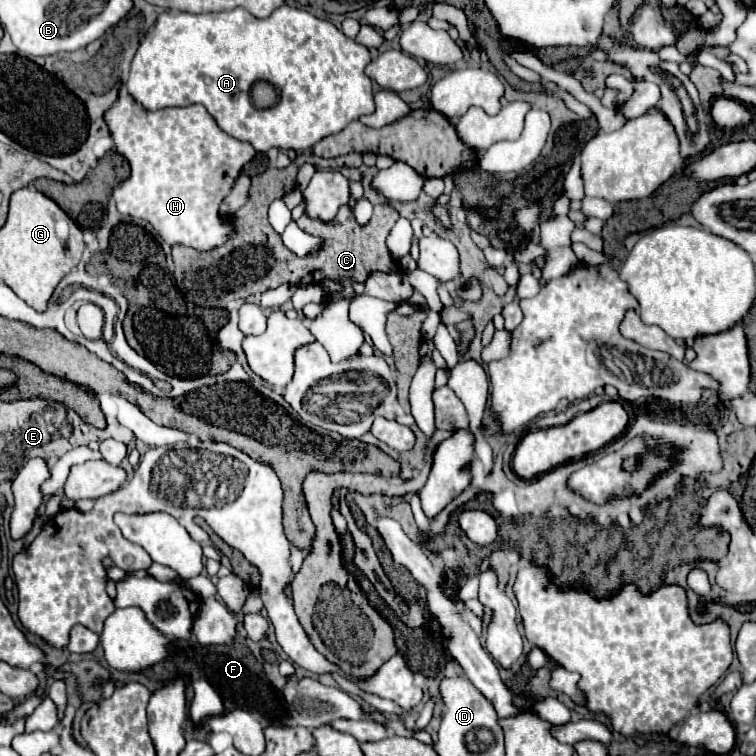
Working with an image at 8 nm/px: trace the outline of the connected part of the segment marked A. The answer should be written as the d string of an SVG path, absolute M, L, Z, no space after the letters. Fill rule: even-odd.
M291 5L279 7L267 19L257 19L243 7L201 15L165 11L139 45L125 85L133 99L147 111L199 103L207 107L227 135L251 143L261 153L267 153L271 147L301 153L311 149L323 137L339 133L361 115L375 111L373 81L365 75L365 67L369 63L371 53L367 47L345 37L333 23L317 19L315 15ZM255 81L269 81L277 87L281 99L275 107L263 111L253 107L249 89Z

